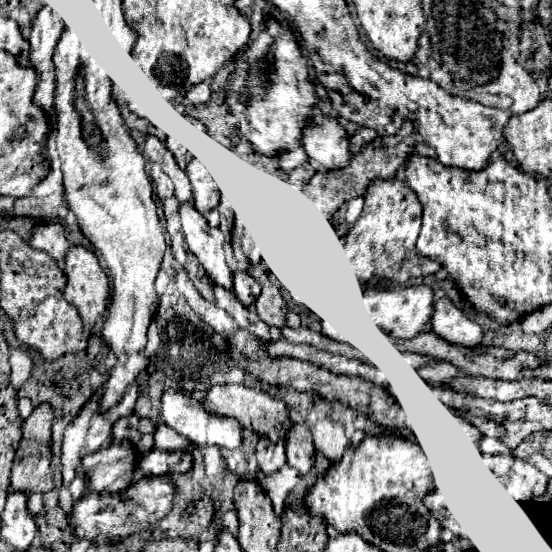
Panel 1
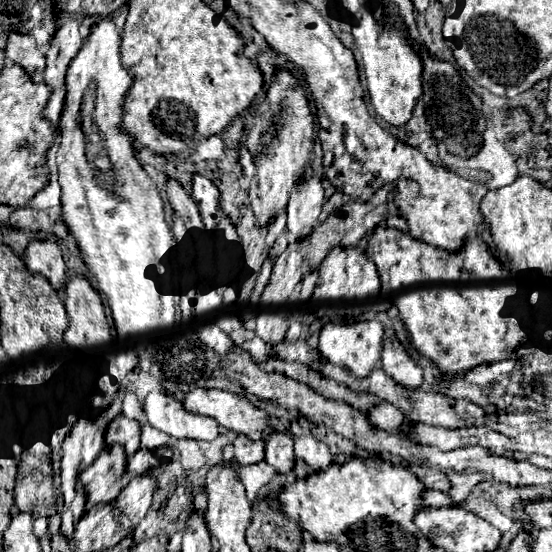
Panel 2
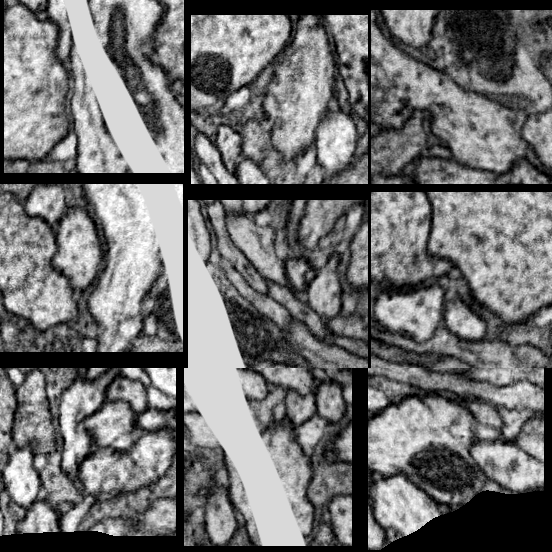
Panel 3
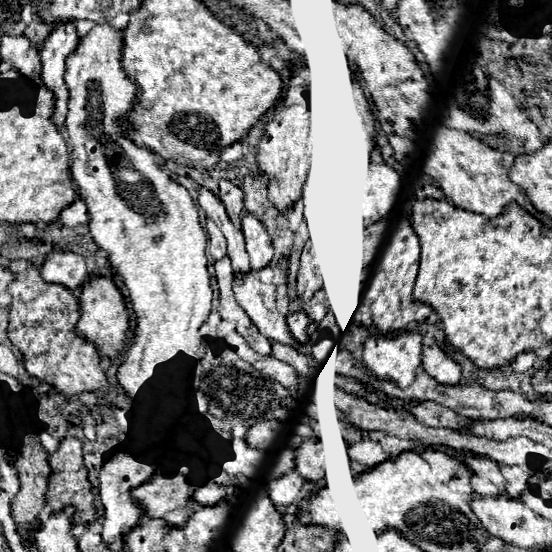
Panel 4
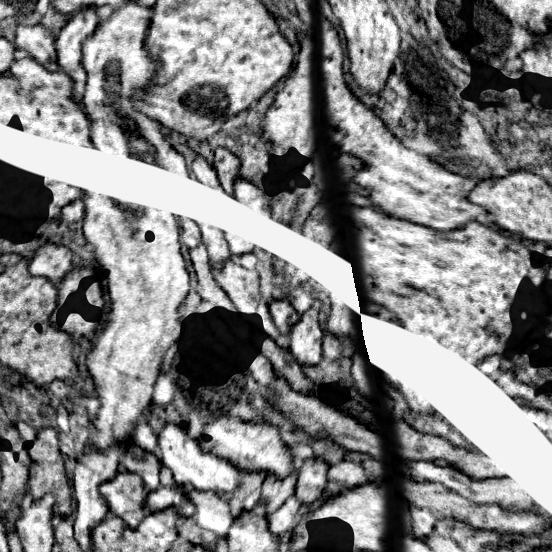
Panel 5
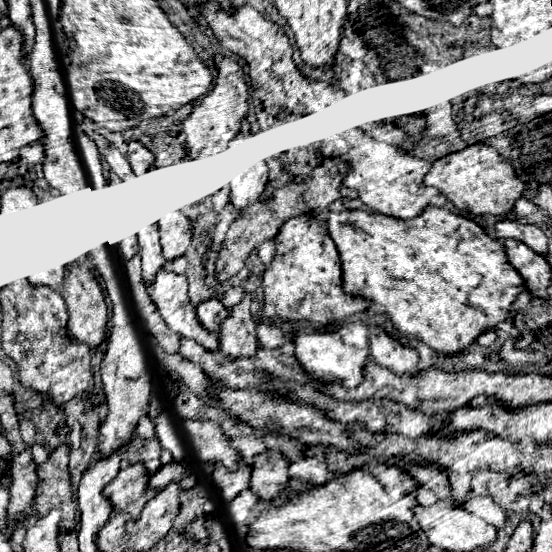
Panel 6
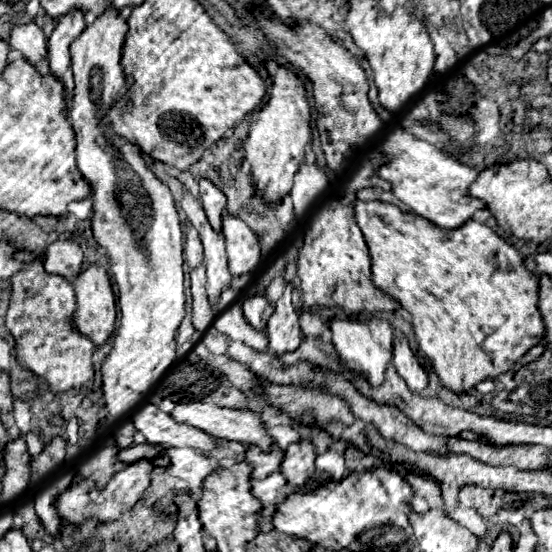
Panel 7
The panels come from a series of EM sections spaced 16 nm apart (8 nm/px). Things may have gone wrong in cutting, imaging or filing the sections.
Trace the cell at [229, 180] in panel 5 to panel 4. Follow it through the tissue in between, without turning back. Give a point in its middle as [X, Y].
[233, 198]

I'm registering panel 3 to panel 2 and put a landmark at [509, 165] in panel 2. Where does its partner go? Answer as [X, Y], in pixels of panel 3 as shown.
[546, 89]

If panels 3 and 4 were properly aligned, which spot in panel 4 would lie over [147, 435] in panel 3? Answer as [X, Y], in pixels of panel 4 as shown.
[202, 510]

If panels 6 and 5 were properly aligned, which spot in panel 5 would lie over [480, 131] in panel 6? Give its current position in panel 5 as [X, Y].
[521, 158]

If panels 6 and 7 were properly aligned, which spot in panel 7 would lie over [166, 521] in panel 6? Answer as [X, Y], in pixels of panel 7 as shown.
[134, 494]

